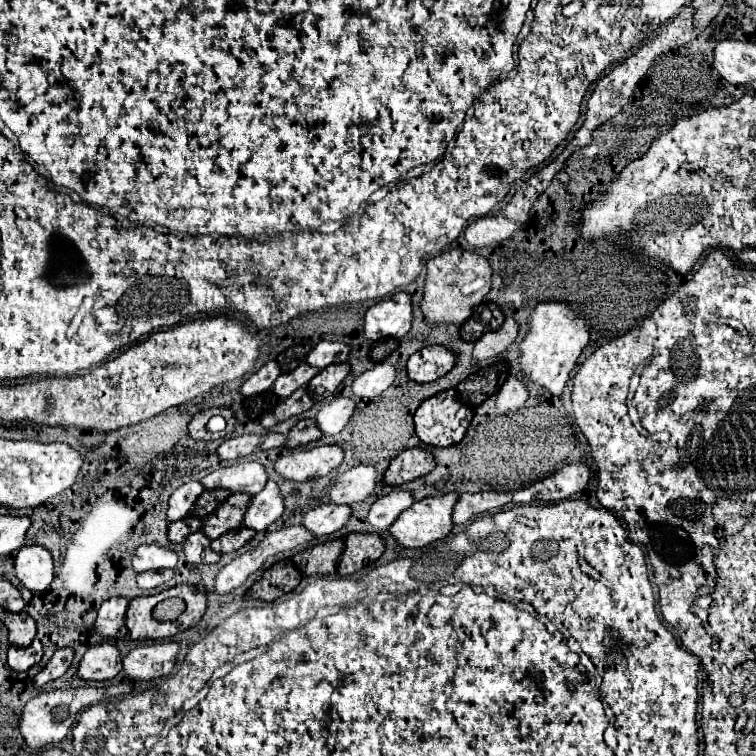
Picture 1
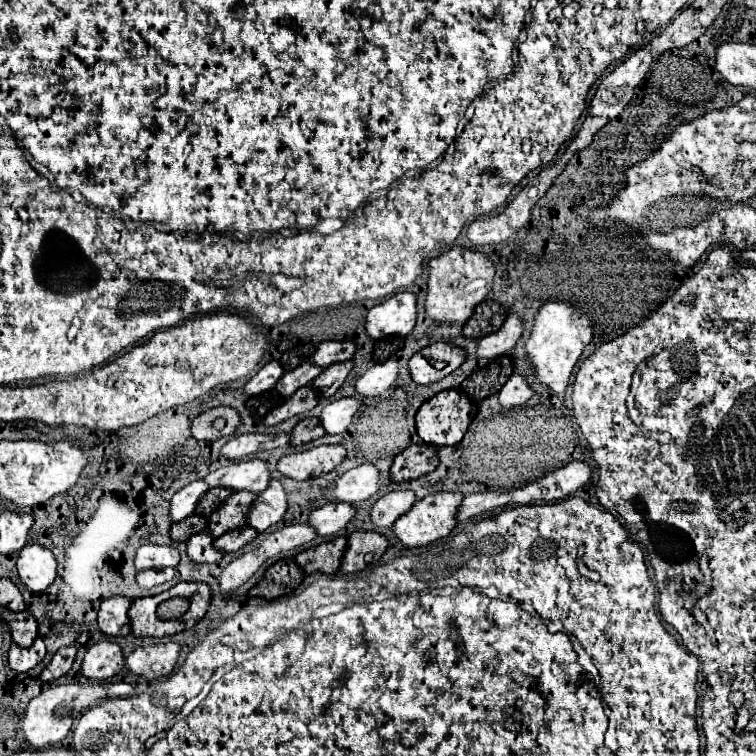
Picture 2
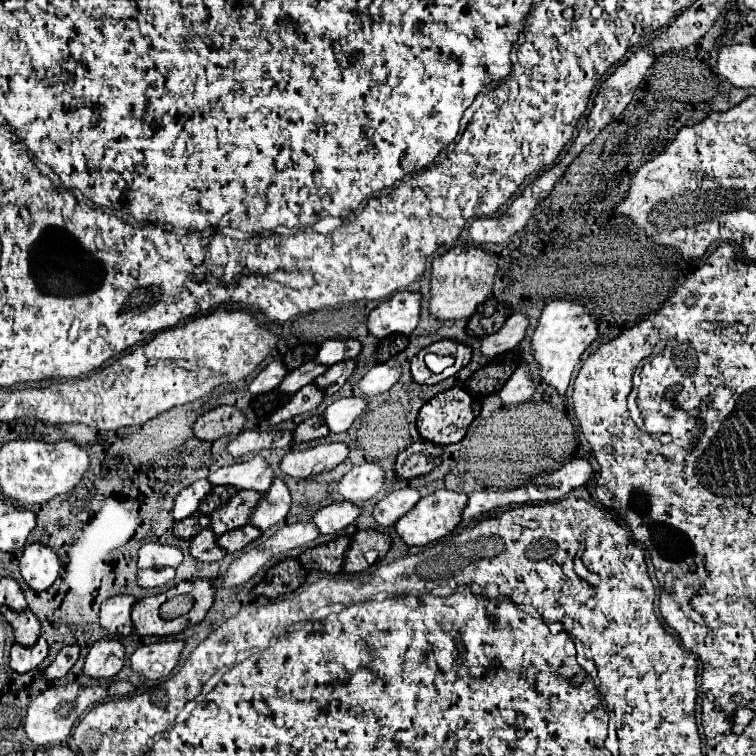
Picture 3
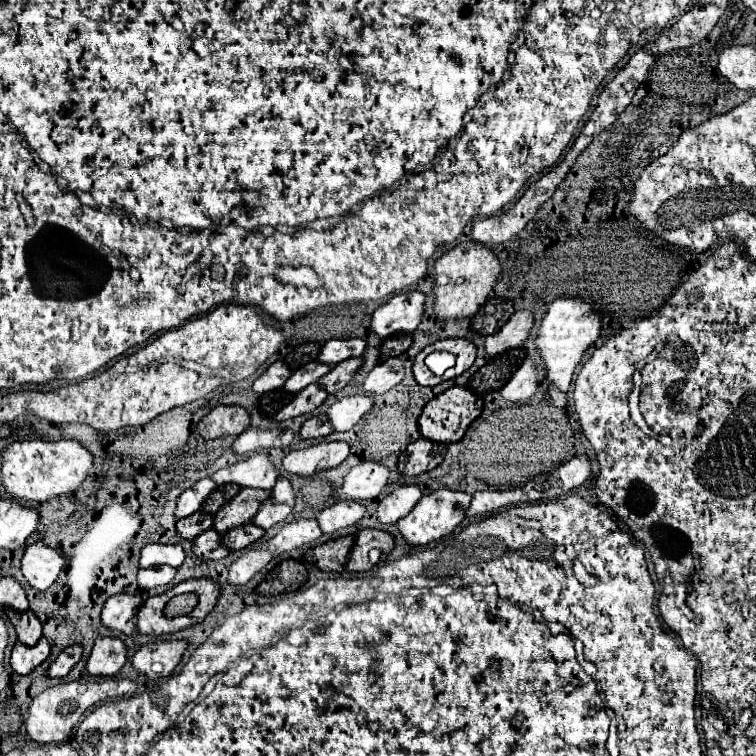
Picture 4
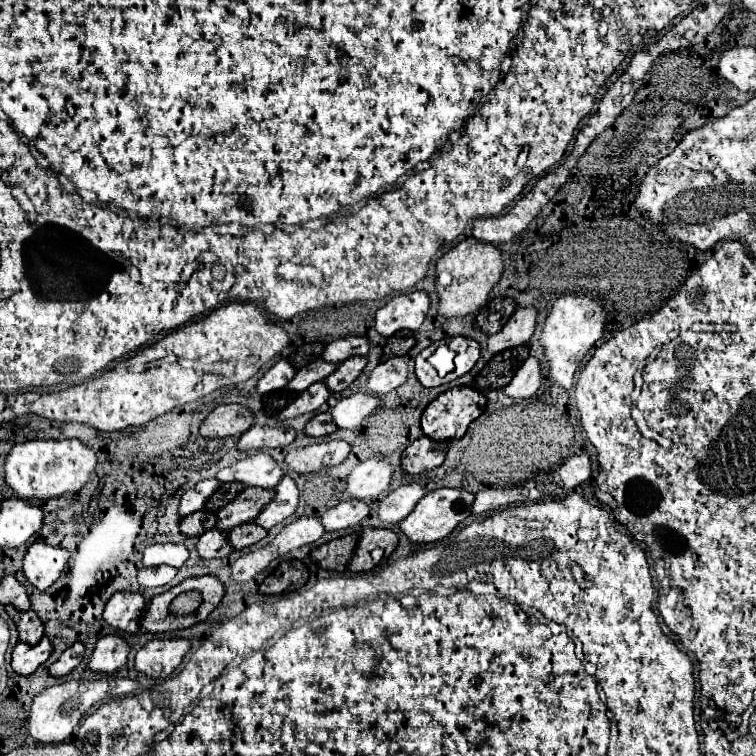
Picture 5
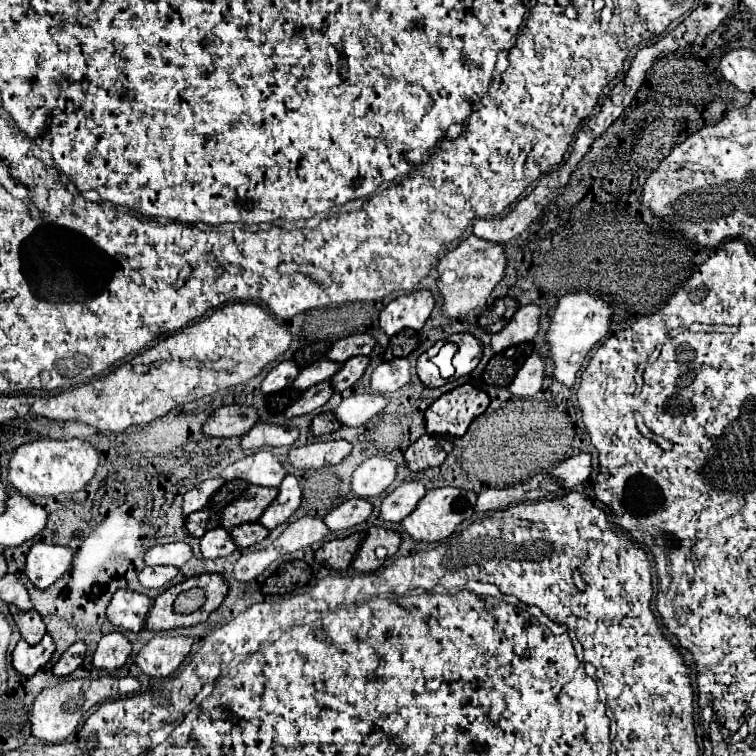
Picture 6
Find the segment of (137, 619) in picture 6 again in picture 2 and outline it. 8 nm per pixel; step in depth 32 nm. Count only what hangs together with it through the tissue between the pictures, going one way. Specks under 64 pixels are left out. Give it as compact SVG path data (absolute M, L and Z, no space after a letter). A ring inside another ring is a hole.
M114 596L102 602L98 610L98 628L106 636L126 636L130 632L128 628L128 608L130 608L130 598L124 596Z

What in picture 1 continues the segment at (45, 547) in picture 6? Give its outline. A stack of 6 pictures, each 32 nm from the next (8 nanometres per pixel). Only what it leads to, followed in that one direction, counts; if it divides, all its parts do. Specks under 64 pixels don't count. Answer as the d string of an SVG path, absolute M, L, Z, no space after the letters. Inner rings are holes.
M24 546L24 548L20 548L20 552L14 560L14 570L16 570L18 580L28 590L34 590L34 592L46 590L48 584L54 578L52 556L42 546Z

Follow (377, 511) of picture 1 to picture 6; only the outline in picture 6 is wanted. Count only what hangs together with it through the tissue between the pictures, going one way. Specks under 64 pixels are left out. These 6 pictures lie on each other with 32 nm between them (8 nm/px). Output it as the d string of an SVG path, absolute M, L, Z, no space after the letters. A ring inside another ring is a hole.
M408 482L408 484L400 484L396 490L392 490L380 506L380 518L384 522L402 522L420 502L420 498L426 494L424 484L420 482Z

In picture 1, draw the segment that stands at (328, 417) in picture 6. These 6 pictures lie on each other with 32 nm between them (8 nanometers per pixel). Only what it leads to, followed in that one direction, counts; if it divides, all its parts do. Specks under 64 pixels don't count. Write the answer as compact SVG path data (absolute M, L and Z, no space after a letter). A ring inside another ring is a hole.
M300 420L298 424L292 426L292 430L286 436L286 448L298 448L304 444L310 444L314 440L318 440L322 434L320 430L314 426L314 420Z

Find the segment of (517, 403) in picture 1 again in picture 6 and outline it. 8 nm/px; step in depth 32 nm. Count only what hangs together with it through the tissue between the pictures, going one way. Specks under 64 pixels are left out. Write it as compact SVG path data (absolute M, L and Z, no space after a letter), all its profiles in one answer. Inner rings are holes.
M530 354L522 364L522 368L516 372L516 378L508 386L508 390L510 394L514 394L514 398L530 398L540 390L542 380L544 380L544 362L538 354Z

